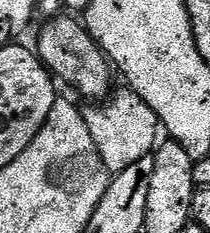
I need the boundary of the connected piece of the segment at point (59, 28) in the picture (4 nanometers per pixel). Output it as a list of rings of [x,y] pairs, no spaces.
[[[58,17],[47,22],[50,24],[38,35],[36,54],[55,80],[62,82],[63,79],[68,86],[75,87],[86,98],[86,101],[105,100],[112,91],[112,86],[110,87],[112,64],[85,26],[74,19],[77,18]]]

